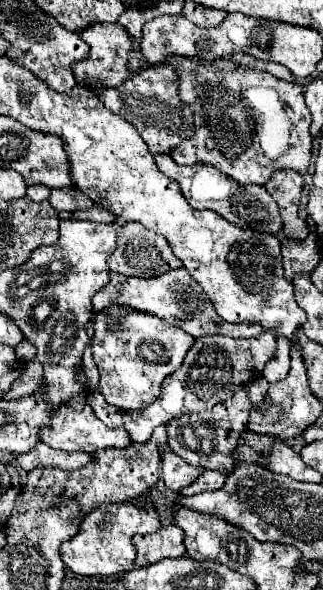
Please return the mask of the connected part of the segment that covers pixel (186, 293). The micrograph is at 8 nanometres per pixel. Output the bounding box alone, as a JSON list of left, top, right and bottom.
[92,268,262,338]

